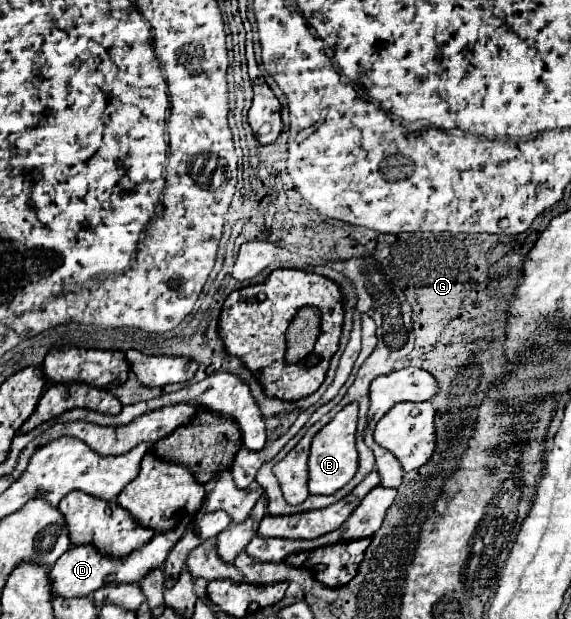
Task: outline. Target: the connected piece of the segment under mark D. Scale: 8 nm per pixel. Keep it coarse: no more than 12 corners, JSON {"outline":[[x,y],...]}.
{"outline":[[187,518],[125,558],[67,550],[49,570],[53,598],[135,584],[159,568]]}

